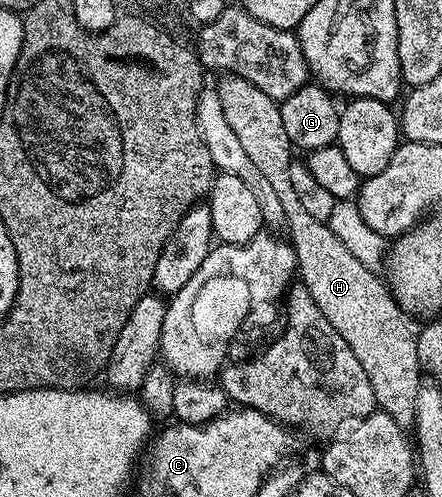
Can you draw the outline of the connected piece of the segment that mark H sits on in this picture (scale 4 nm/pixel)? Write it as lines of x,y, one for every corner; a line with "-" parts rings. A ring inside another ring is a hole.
225,74
224,79
220,84
215,84
215,91
218,93
218,97
222,101
222,113
226,113
226,121
230,124
230,129
234,129
234,133
238,136
238,141
242,145
242,149
250,157
250,161
255,167
262,173
262,177
266,177
266,181
274,188
274,193
277,194
278,201
281,202
282,211
286,214
286,233
288,240
292,247
295,249
295,259
297,263
297,274
300,282
303,284
304,288
308,293
314,298
314,303
318,305
318,309
322,311
322,315
326,317
326,321
333,325
334,329
341,334
342,339
346,341
350,349
354,352
354,357
358,359
362,364
362,369
365,370
367,377
370,380
370,385
374,391
375,401
377,403
377,408
381,411
387,413
388,416
393,417
398,421
398,425
405,429
411,428
415,424
416,420
416,407
417,407
417,397
418,389
420,388
422,382
422,368
420,366
420,358
417,353
417,343
416,343
416,333
415,330
411,329
408,322
409,318
407,314
397,305
396,299
393,298
392,292
389,291
387,284
380,278
380,280
375,276
376,273
368,268
359,261
358,258
354,257
350,249
347,249
346,245
343,245
342,241
335,237
332,230
329,229
328,224
325,220
318,219
311,216
307,212
306,208
301,204
298,196
296,196
295,188
290,185
290,165
294,162
294,148
290,137
286,137
286,129
282,125
282,113
280,112
280,103
277,100
271,99
266,93
261,91
261,89
256,88
250,83
250,81
244,80
240,76

